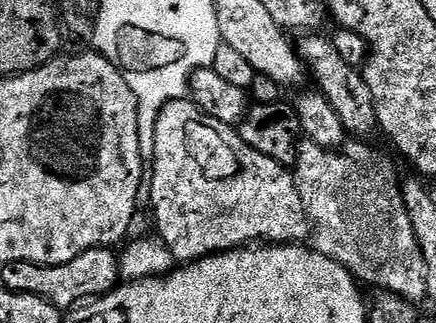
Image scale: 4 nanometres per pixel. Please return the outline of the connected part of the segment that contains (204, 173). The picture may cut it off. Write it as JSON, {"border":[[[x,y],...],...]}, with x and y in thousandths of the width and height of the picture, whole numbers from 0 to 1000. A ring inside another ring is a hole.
{"border":[[[443,310],[388,316],[388,322],[372,337],[358,378],[358,396],[353,399],[353,486],[349,492],[349,511],[353,511],[353,542],[349,542],[346,551],[342,542],[339,551],[344,638],[353,647],[349,687],[358,703],[360,734],[372,737],[376,755],[385,755],[401,814],[433,817],[438,811],[454,811],[463,799],[477,796],[479,786],[507,786],[511,774],[544,774],[599,749],[610,755],[693,755],[713,734],[716,703],[711,672],[702,666],[702,647],[688,619],[688,594],[674,567],[672,536],[667,536],[658,517],[633,508],[633,495],[624,495],[615,483],[587,471],[587,458],[571,452],[567,440],[546,418],[539,393],[514,384],[505,372],[486,372],[486,359],[477,359],[468,350]]]}

